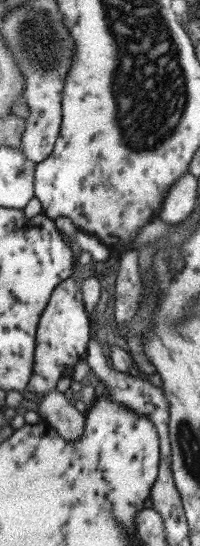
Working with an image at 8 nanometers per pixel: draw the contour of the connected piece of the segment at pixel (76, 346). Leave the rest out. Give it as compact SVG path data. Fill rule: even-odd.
M67 278L52 291L37 324L33 371L27 389L40 395L54 390L58 380L70 375L73 366L85 358L91 337L91 320L82 300L81 287L74 278Z

